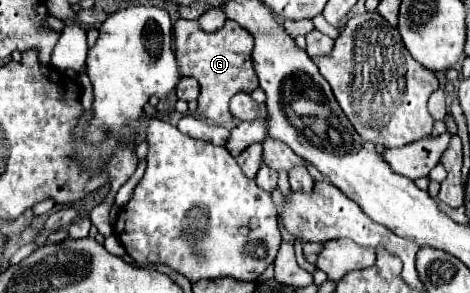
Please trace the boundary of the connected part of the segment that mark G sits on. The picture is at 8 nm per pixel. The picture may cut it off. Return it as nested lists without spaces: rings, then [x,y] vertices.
[[[178,19],[174,25],[174,53],[180,63],[182,77],[194,77],[200,83],[198,115],[214,123],[228,123],[232,119],[228,101],[232,95],[244,91],[252,93],[258,87],[258,77],[250,61],[252,37],[238,23],[226,21],[226,25],[216,33],[206,33],[200,29],[198,21]]]

